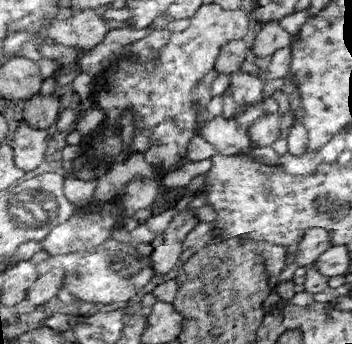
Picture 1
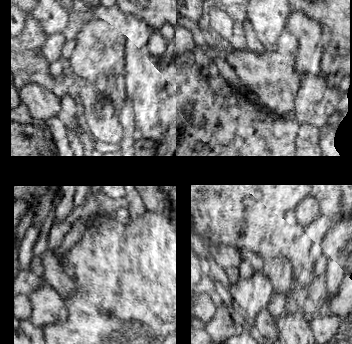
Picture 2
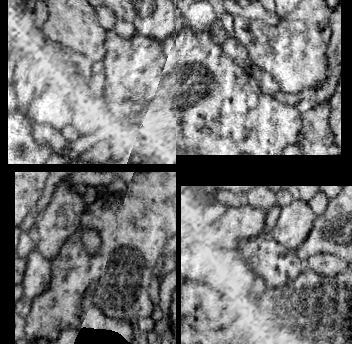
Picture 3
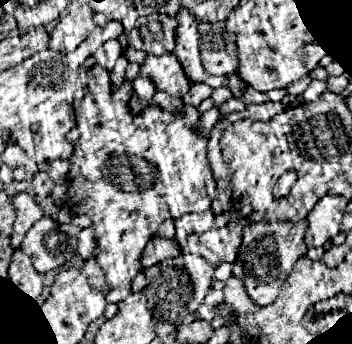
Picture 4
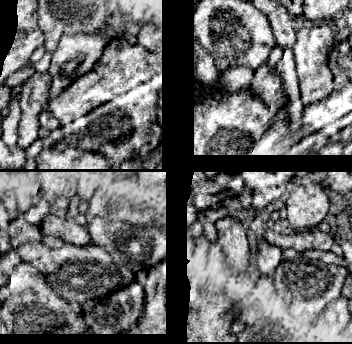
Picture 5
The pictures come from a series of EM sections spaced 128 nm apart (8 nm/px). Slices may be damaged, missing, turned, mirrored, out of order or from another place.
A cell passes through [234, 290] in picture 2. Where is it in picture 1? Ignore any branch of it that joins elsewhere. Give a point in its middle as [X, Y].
[246, 89]

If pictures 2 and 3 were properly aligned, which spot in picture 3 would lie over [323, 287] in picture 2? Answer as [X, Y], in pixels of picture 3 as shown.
[314, 225]

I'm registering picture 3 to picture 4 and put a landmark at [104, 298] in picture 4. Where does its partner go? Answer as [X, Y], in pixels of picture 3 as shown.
[117, 31]

